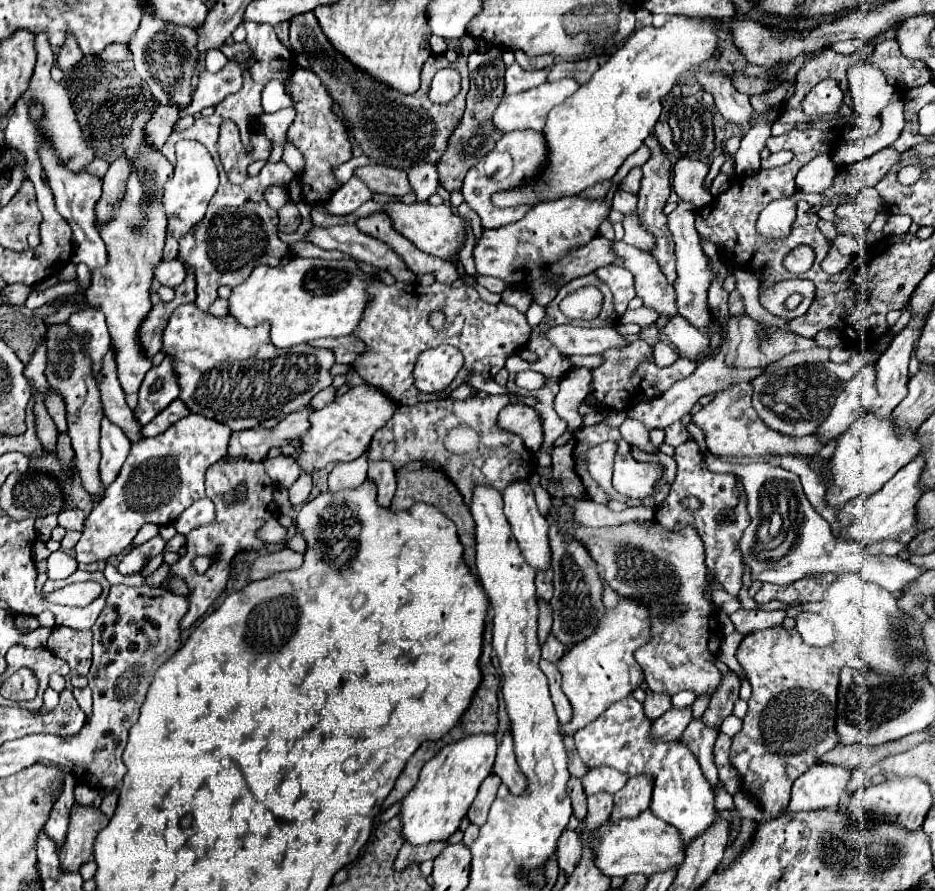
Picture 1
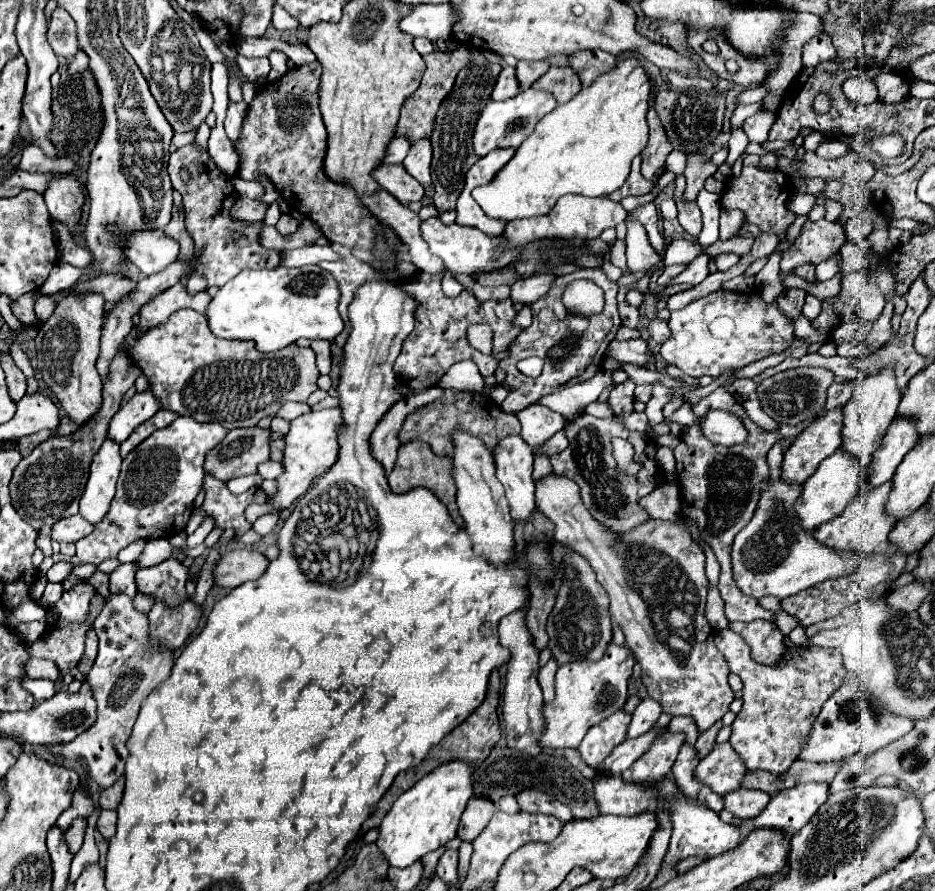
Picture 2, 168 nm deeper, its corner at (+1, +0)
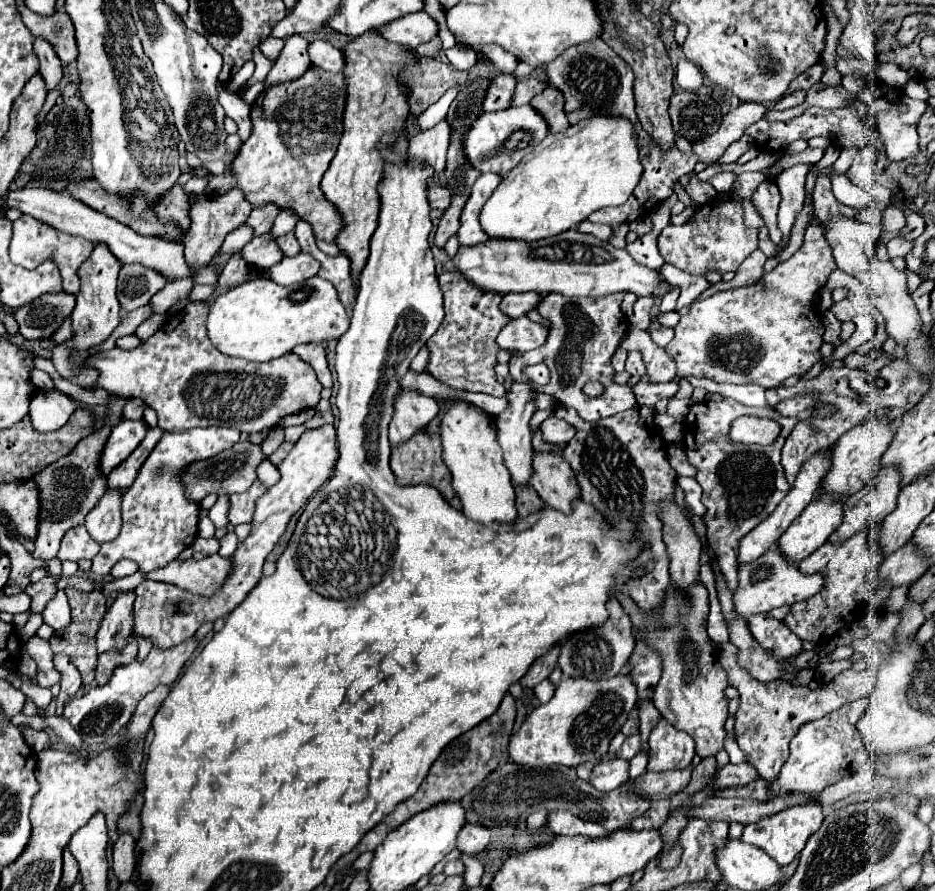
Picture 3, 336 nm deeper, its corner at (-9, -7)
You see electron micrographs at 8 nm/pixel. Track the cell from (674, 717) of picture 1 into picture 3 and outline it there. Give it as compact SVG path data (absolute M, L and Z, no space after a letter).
M613 759L601 765L595 765L589 783L599 791L613 791L621 787L629 779L629 761L627 759Z

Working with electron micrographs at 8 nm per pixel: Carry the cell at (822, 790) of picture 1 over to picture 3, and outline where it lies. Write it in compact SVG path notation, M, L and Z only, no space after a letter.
M809 803L809 805L793 805L789 809L783 809L781 813L765 817L765 819L761 819L757 823L745 825L745 831L743 831L741 839L749 841L751 845L757 845L759 849L763 849L779 865L789 865L795 859L795 855L801 853L807 839L811 837L813 831L819 829L821 823L823 823L823 807L813 805L813 803Z

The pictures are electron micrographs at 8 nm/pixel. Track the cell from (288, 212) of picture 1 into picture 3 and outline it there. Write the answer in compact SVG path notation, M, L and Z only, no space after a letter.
M293 231L287 233L287 235L283 235L283 237L279 237L277 239L277 245L283 249L285 255L297 255L301 251L299 249L299 241L297 241L297 237L295 237Z

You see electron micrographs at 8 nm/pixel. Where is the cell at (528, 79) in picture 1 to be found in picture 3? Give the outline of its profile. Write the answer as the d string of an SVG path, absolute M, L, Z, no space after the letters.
M499 75L493 79L489 93L485 97L485 111L501 111L511 107L511 99L515 93L515 77L513 75Z

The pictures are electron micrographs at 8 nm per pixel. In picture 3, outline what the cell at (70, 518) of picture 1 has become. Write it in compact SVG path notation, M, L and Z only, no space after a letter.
M77 525L77 527L69 529L69 533L65 533L57 557L61 561L65 561L65 559L71 559L71 561L93 559L97 551L99 551L99 543L93 541L93 537L87 533L85 525Z

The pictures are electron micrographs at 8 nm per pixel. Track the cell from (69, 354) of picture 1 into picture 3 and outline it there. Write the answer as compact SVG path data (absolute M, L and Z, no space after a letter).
M95 245L89 259L77 271L81 279L81 289L77 293L77 305L71 313L73 337L67 339L65 343L55 345L51 353L51 361L59 371L59 375L83 389L93 389L93 385L99 379L99 371L87 365L87 359L91 357L91 349L101 345L121 323L121 315L119 315L121 305L115 293L119 269L121 269L121 263L117 261L117 257L113 257L113 253L109 253L109 249L105 249L103 245Z

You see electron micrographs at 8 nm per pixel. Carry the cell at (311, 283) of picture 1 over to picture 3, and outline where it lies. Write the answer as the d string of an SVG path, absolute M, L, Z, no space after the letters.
M321 277L305 279L301 285L277 285L271 279L251 279L217 295L209 305L207 333L211 343L225 355L249 361L271 361L303 343L339 339L349 329L349 313L339 303L337 291Z

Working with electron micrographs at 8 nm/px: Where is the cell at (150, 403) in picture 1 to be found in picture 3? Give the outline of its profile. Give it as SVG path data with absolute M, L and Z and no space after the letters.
M123 419L119 425L115 425L101 455L101 471L109 475L111 469L115 469L123 459L127 459L135 451L135 447L143 441L147 429L149 425L143 419L139 421Z

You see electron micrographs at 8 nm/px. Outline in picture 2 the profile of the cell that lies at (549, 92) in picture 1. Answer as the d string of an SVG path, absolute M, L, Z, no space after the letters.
M523 90L519 92L515 98L503 100L503 102L487 102L487 106L483 108L483 112L477 118L475 124L475 134L473 134L473 150L479 158L487 156L491 150L497 148L519 148L519 144L535 130L535 124L549 114L553 108L557 106L555 98L547 92L539 92L539 90Z

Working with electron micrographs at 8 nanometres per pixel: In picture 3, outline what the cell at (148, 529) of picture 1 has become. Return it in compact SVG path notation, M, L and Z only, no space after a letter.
M119 561L115 567L113 567L113 573L111 577L125 577L125 575L131 575L135 573L139 567L135 561Z

